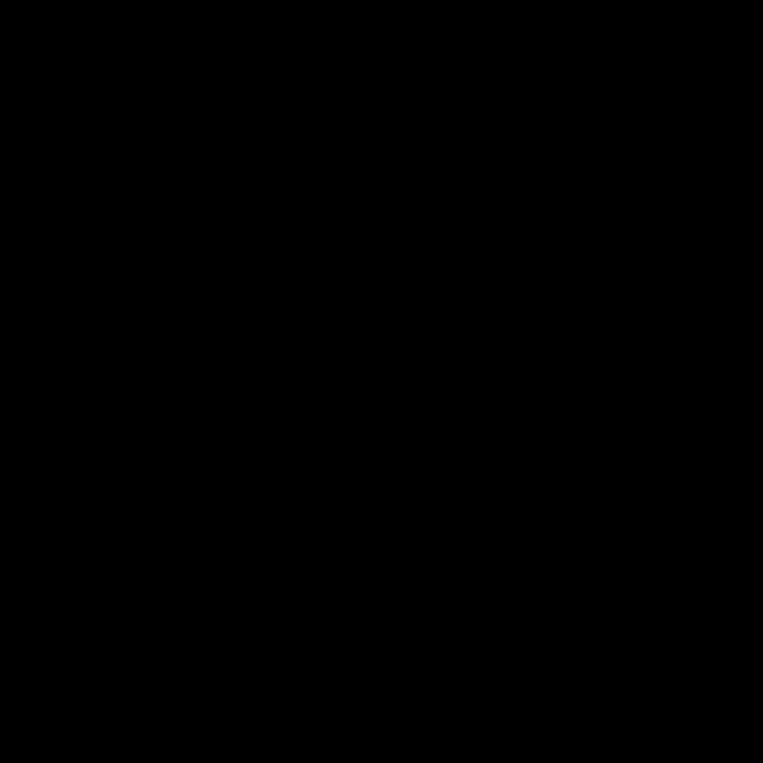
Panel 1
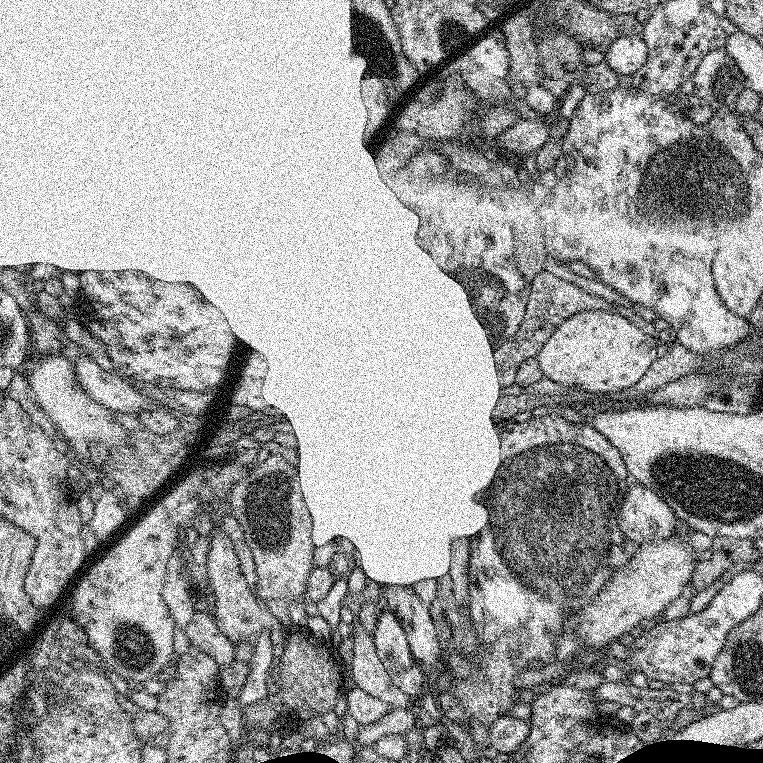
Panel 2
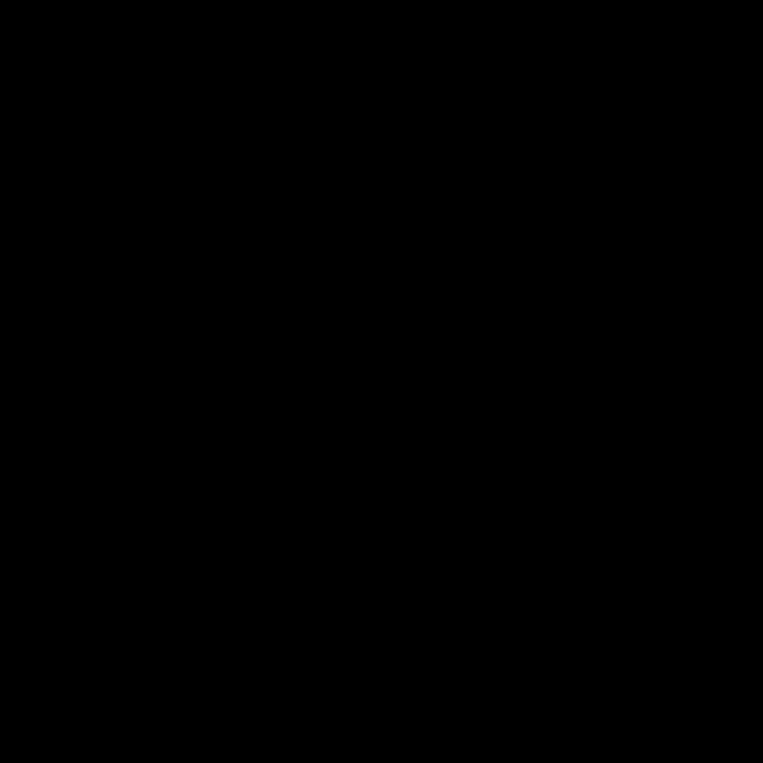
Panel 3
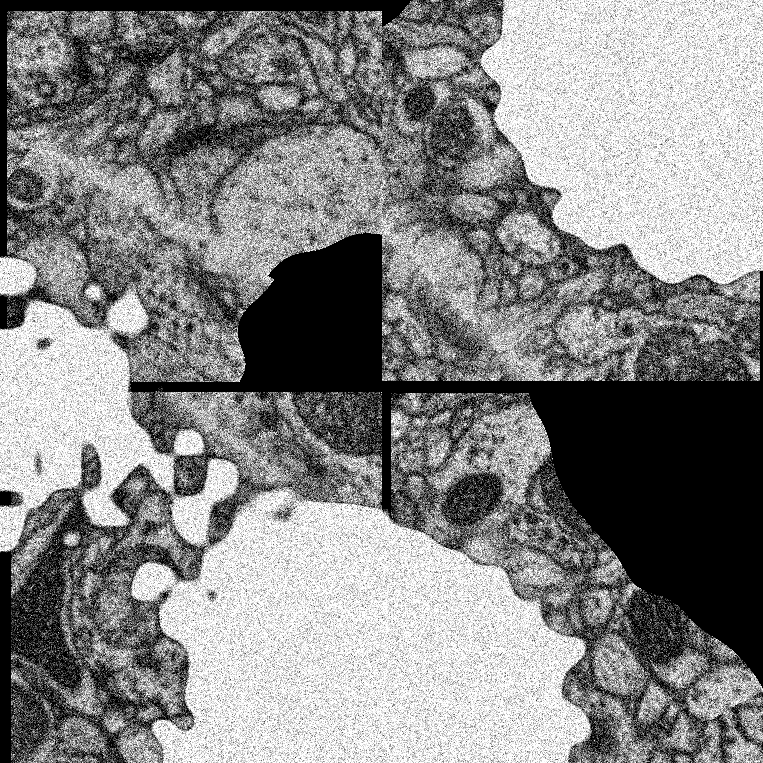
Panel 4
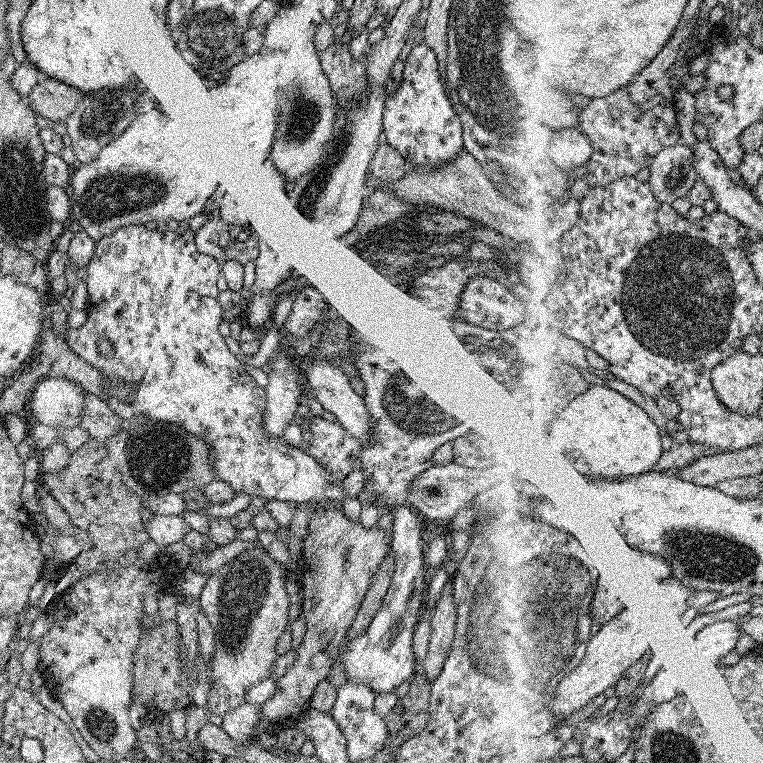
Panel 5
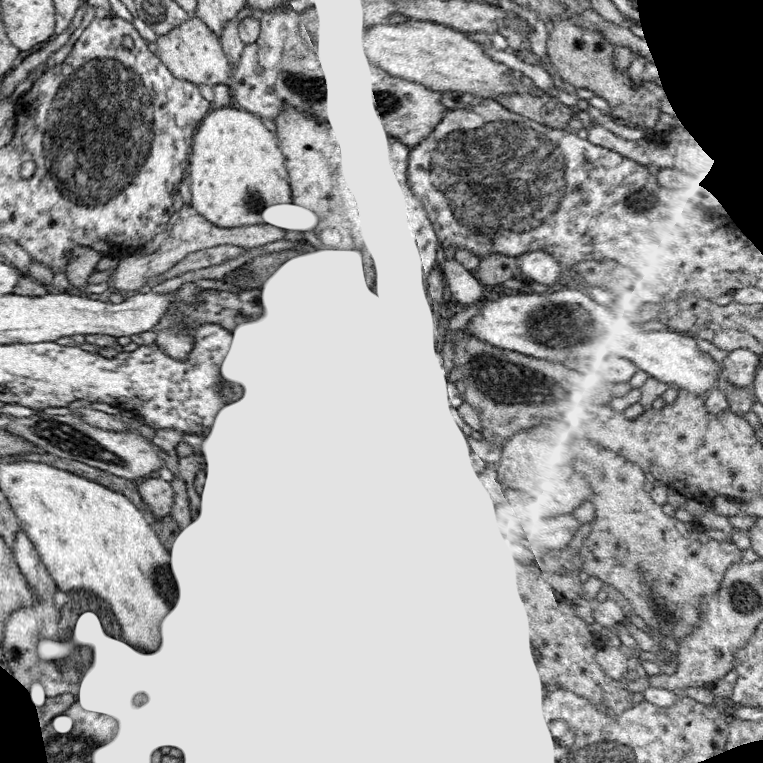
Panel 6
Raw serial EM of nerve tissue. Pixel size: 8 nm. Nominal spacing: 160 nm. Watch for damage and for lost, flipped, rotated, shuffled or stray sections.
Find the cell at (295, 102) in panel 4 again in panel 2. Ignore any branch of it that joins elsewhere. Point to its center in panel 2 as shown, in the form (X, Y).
(623, 56)

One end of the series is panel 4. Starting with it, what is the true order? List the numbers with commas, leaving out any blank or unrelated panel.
4, 2, 5, 6

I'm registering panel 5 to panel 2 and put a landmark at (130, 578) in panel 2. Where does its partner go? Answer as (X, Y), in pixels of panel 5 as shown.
(103, 656)

